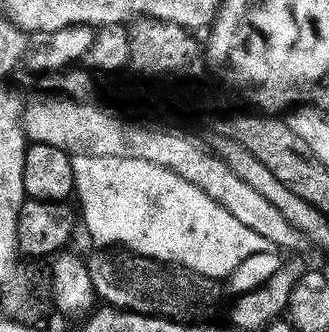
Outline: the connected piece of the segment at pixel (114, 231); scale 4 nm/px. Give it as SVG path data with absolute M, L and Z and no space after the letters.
M80 152L72 158L72 166L82 226L94 241L105 242L105 247L123 248L144 258L170 262L213 280L227 279L246 256L269 249L265 238L234 220L206 192L182 180L182 176L150 164L150 160Z

